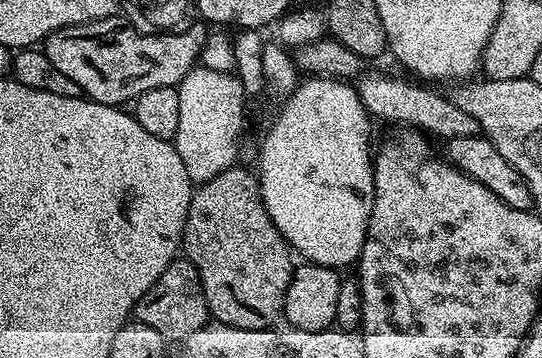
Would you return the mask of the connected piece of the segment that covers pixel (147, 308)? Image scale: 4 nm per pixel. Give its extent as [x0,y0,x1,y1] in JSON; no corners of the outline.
[134,257,210,340]

